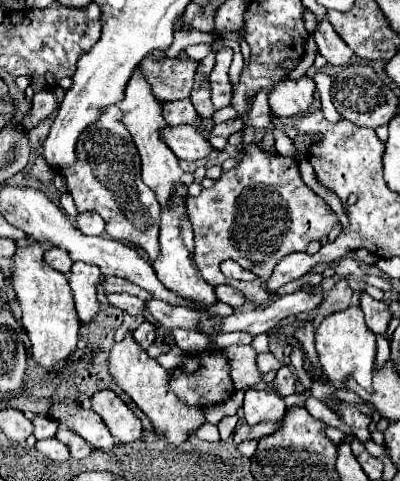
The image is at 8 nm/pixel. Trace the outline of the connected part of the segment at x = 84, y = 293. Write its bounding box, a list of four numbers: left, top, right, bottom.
[69,262,101,326]

